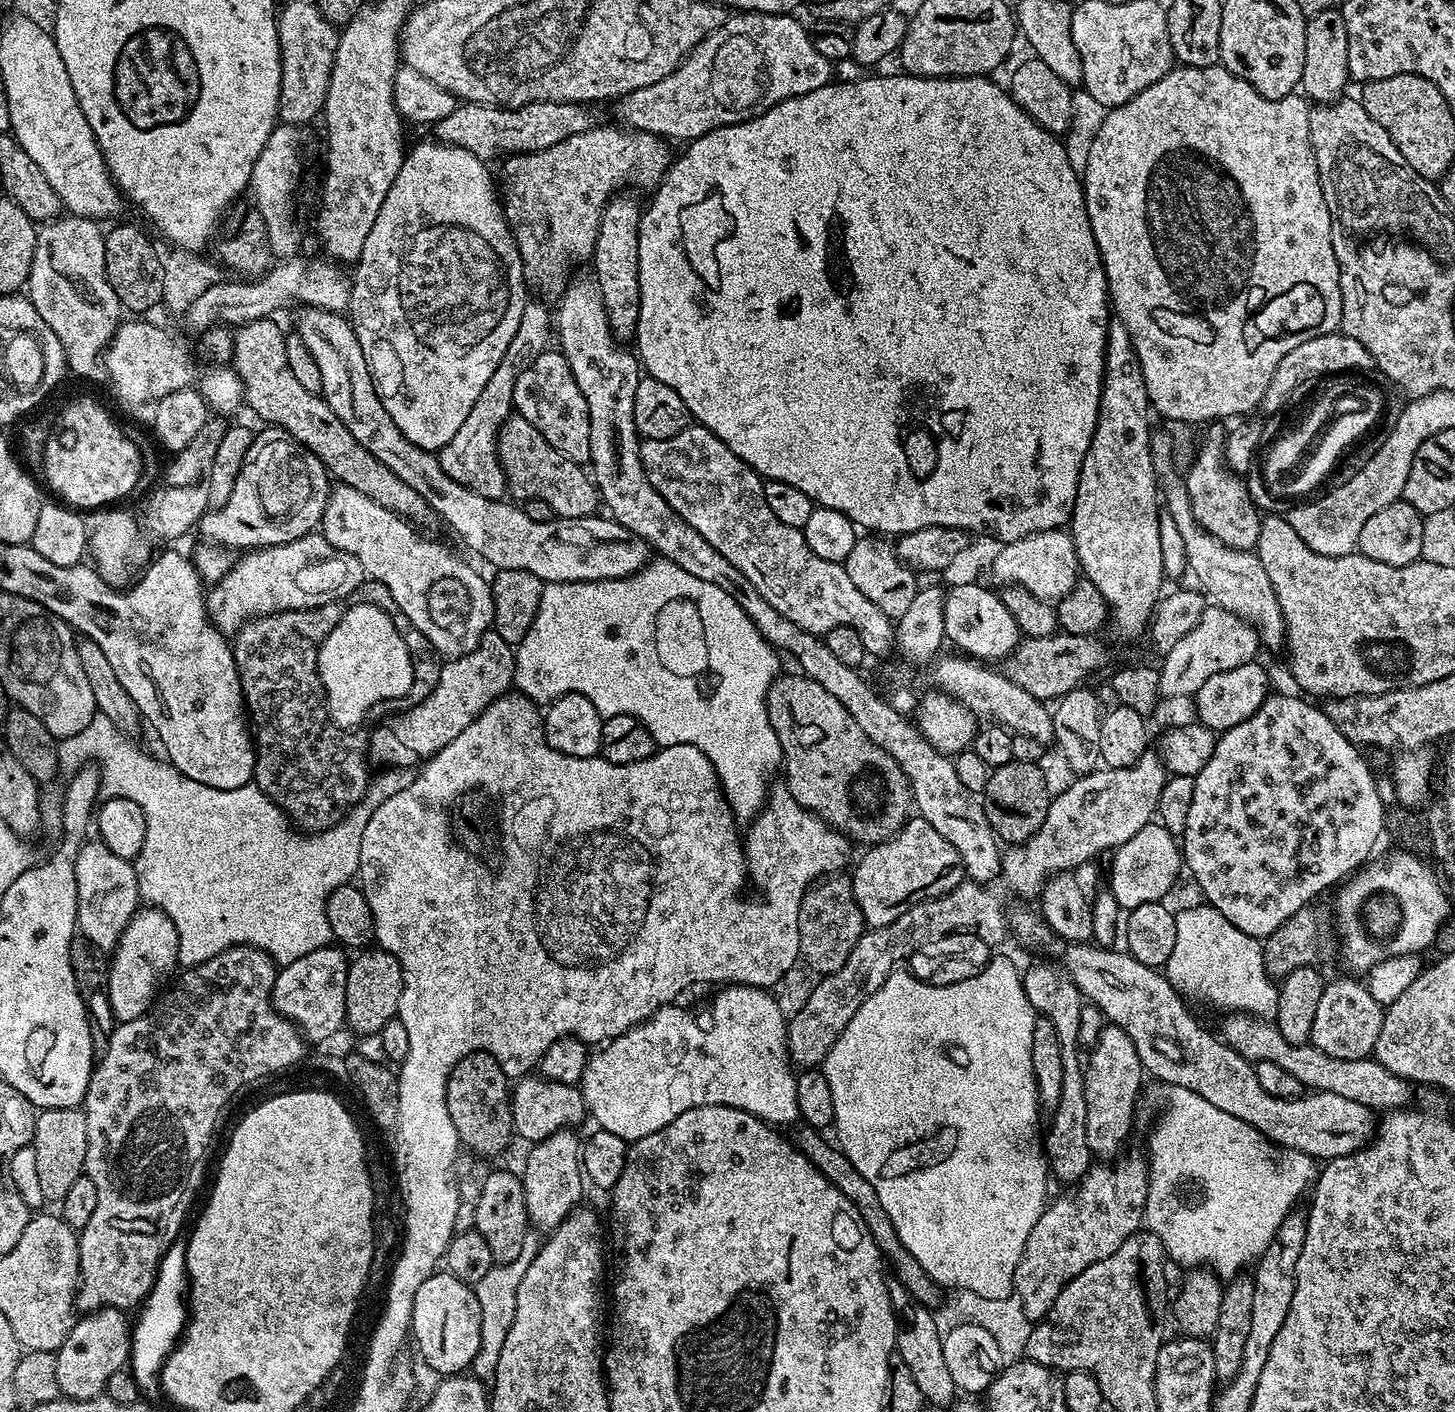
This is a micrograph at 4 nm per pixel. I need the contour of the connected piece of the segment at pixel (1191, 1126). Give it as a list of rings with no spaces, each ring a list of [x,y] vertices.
[[[1171,1086],[1164,1096],[1164,1113],[1160,1125],[1148,1136],[1148,1193],[1144,1207],[1144,1224],[1162,1242],[1165,1253],[1176,1264],[1191,1270],[1207,1266],[1228,1282],[1241,1275],[1247,1266],[1255,1265],[1270,1246],[1278,1226],[1297,1207],[1300,1195],[1315,1185],[1317,1165],[1311,1156],[1292,1148],[1277,1147],[1254,1126],[1218,1110],[1194,1090]]]

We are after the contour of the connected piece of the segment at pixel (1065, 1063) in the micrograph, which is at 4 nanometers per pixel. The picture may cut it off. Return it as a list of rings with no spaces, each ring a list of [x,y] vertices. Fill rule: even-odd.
[[[1042,962],[1028,970],[1026,968],[1022,979],[1032,1008],[1053,1022],[1054,1030],[1058,1033],[1058,1046],[1062,1046],[1062,1094],[1060,1101],[1051,1109],[1052,1125],[1048,1128],[1048,1138],[1046,1136],[1043,1139],[1042,1151],[1048,1161],[1051,1175],[1068,1184],[1064,1186],[1074,1186],[1094,1163],[1092,1151],[1086,1142],[1086,1090],[1078,1038],[1084,1000],[1067,973],[1059,965],[1053,964]]]

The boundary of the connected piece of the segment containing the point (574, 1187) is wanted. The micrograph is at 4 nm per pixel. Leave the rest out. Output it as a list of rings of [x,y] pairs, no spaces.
[[[572,1130],[555,1132],[545,1140],[535,1141],[524,1160],[524,1193],[526,1210],[533,1229],[547,1234],[557,1228],[571,1212],[576,1211],[586,1189],[586,1177],[582,1171],[582,1140]]]

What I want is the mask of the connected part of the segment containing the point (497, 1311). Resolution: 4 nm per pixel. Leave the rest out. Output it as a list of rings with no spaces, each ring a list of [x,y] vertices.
[[[528,1235],[526,1242],[522,1242],[522,1251],[519,1252],[518,1258],[514,1258],[514,1262],[486,1270],[486,1275],[474,1286],[478,1306],[482,1309],[482,1342],[471,1366],[471,1371],[477,1377],[495,1377],[498,1354],[502,1354],[502,1346],[506,1343],[506,1334],[510,1334],[510,1322],[514,1322],[514,1309],[518,1306],[518,1286],[522,1283],[522,1278],[526,1275],[530,1262],[534,1262],[536,1251],[540,1248],[541,1243],[539,1235]]]

